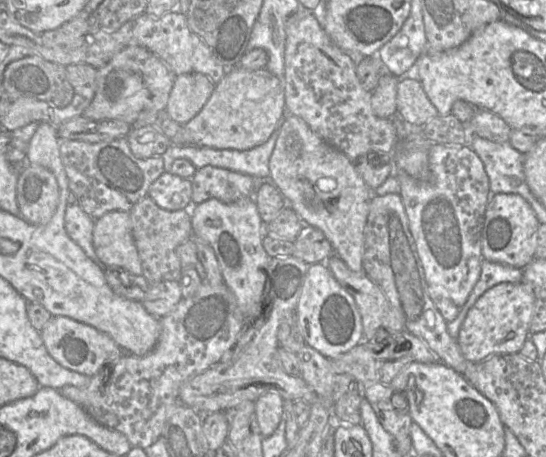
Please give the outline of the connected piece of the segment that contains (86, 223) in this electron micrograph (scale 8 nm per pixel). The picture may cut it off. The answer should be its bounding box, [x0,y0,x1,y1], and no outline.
[65,203,109,270]

